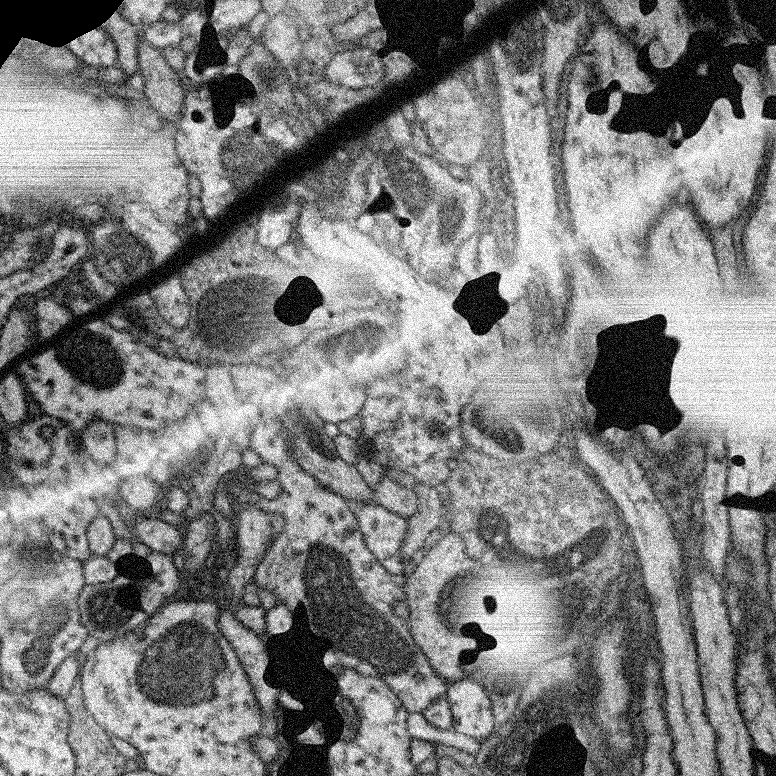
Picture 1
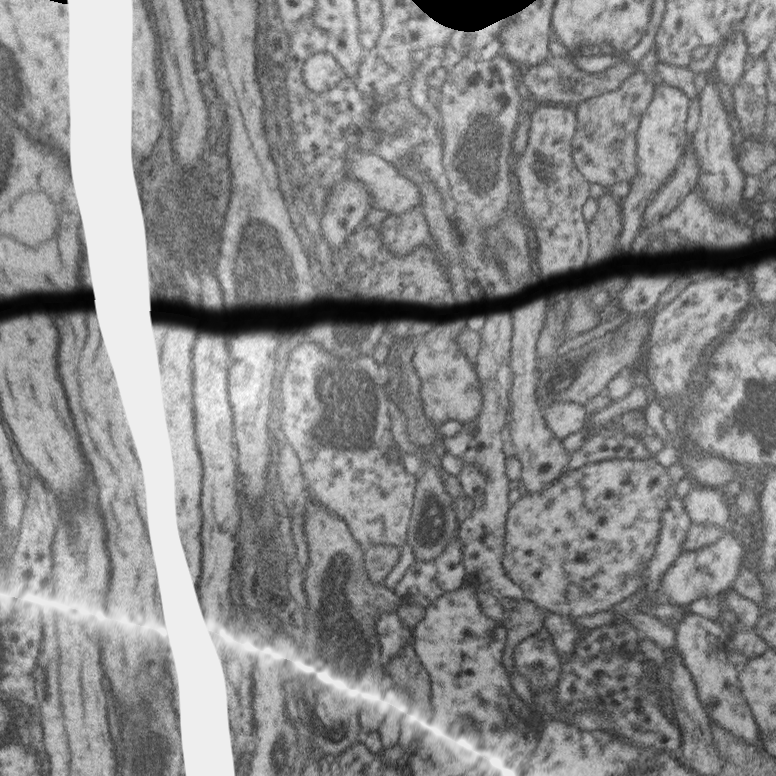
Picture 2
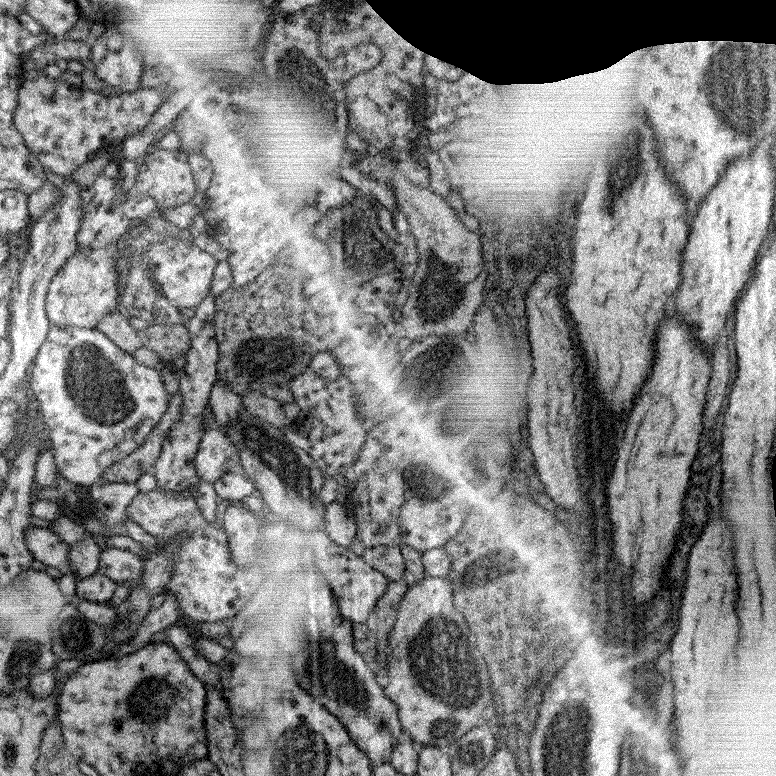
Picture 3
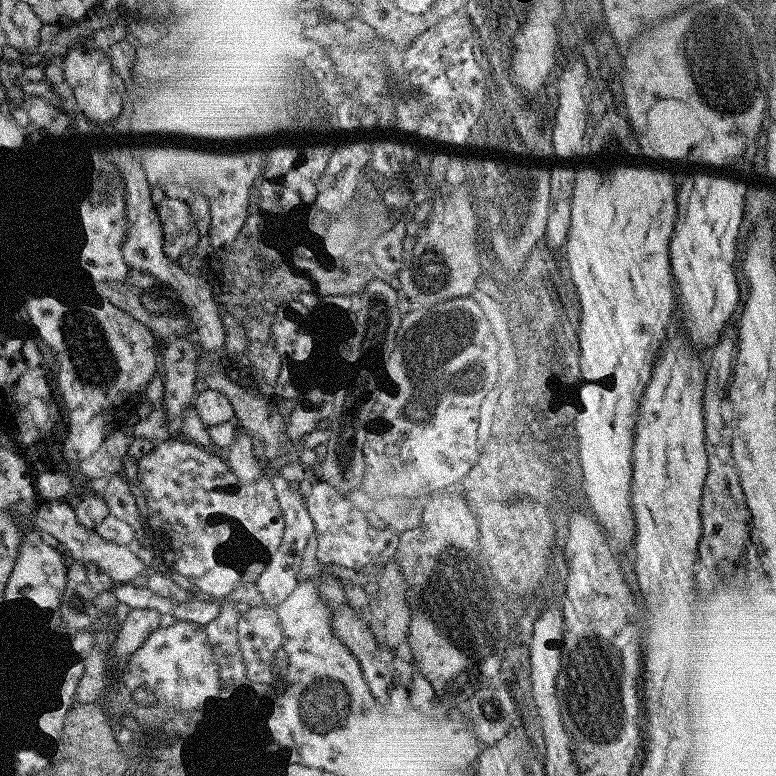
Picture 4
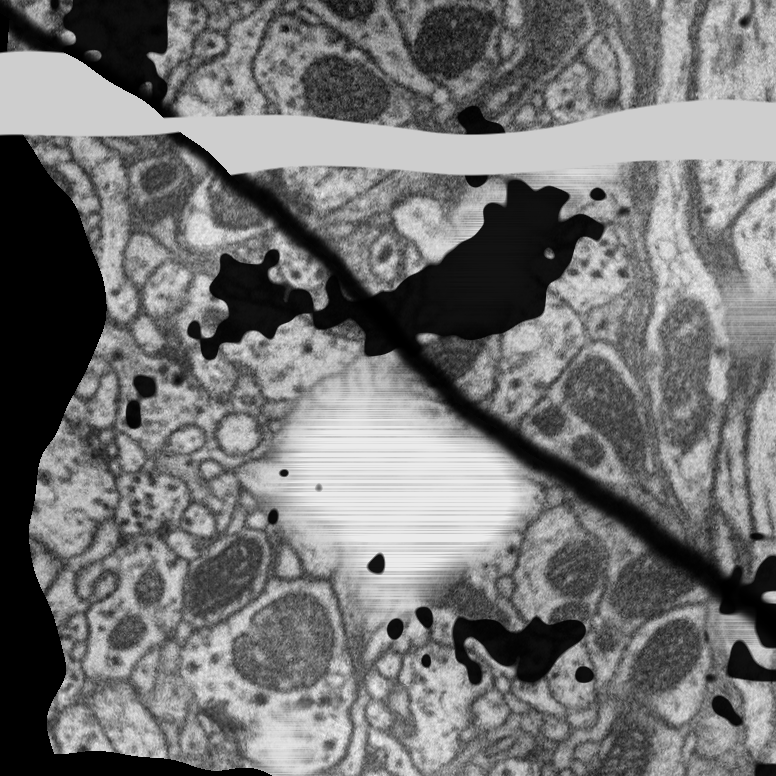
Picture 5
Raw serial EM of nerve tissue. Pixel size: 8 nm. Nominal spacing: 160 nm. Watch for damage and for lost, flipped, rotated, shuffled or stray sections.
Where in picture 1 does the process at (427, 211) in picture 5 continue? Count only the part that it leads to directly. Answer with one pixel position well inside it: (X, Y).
(413, 425)

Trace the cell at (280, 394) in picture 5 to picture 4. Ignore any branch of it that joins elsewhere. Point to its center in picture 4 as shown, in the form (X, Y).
(104, 360)

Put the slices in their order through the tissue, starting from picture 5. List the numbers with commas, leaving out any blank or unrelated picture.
5, 1, 3, 4, 2

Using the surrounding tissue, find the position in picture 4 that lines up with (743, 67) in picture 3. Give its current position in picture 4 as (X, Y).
(727, 25)

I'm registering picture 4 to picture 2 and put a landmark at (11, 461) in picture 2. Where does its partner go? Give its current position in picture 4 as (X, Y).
(730, 382)

